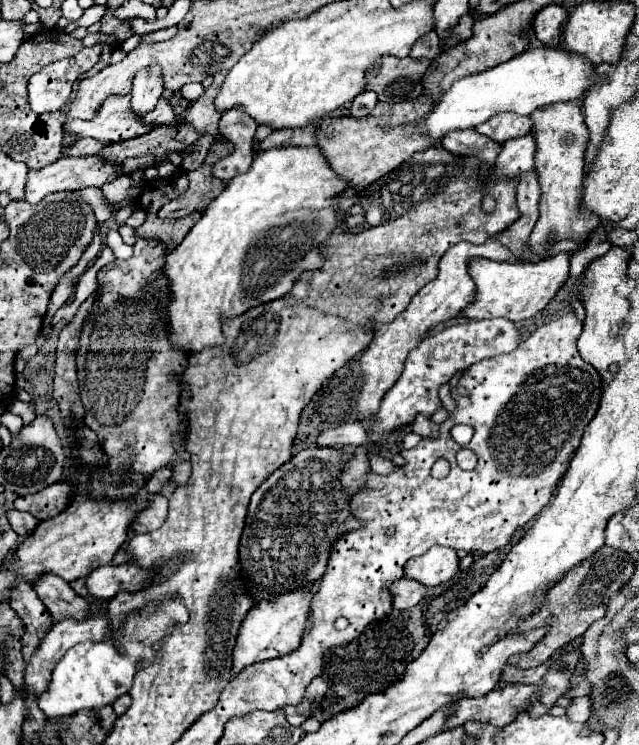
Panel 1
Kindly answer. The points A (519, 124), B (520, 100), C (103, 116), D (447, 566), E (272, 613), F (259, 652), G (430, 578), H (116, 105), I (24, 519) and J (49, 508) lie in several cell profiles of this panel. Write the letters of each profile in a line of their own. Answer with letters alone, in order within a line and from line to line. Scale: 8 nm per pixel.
A
B
C H
D G
E F
I
J

